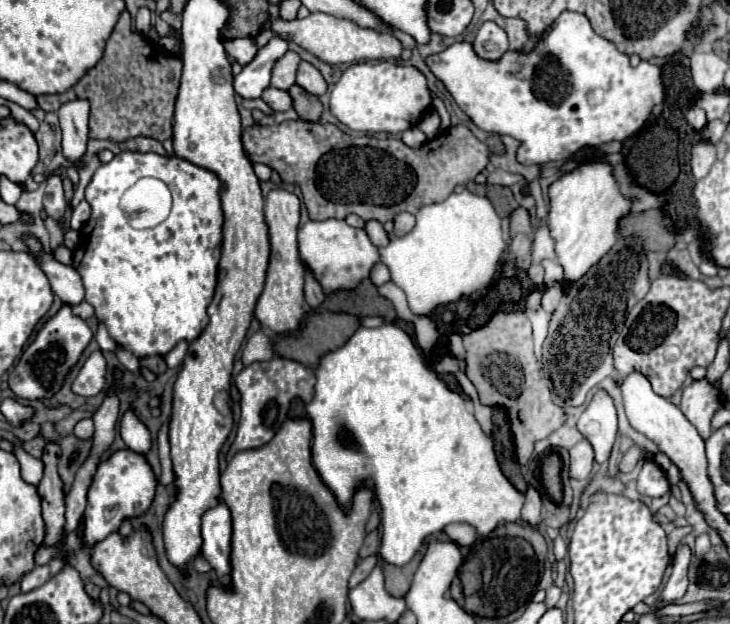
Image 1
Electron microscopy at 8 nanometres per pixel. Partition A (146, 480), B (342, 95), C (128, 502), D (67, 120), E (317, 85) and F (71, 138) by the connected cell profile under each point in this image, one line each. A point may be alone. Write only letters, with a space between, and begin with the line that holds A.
A C
B
D F
E

